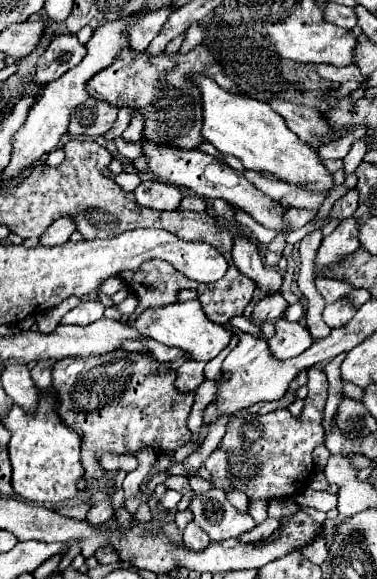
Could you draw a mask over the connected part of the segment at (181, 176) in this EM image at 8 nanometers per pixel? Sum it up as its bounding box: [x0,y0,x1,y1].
[141,141,287,231]

